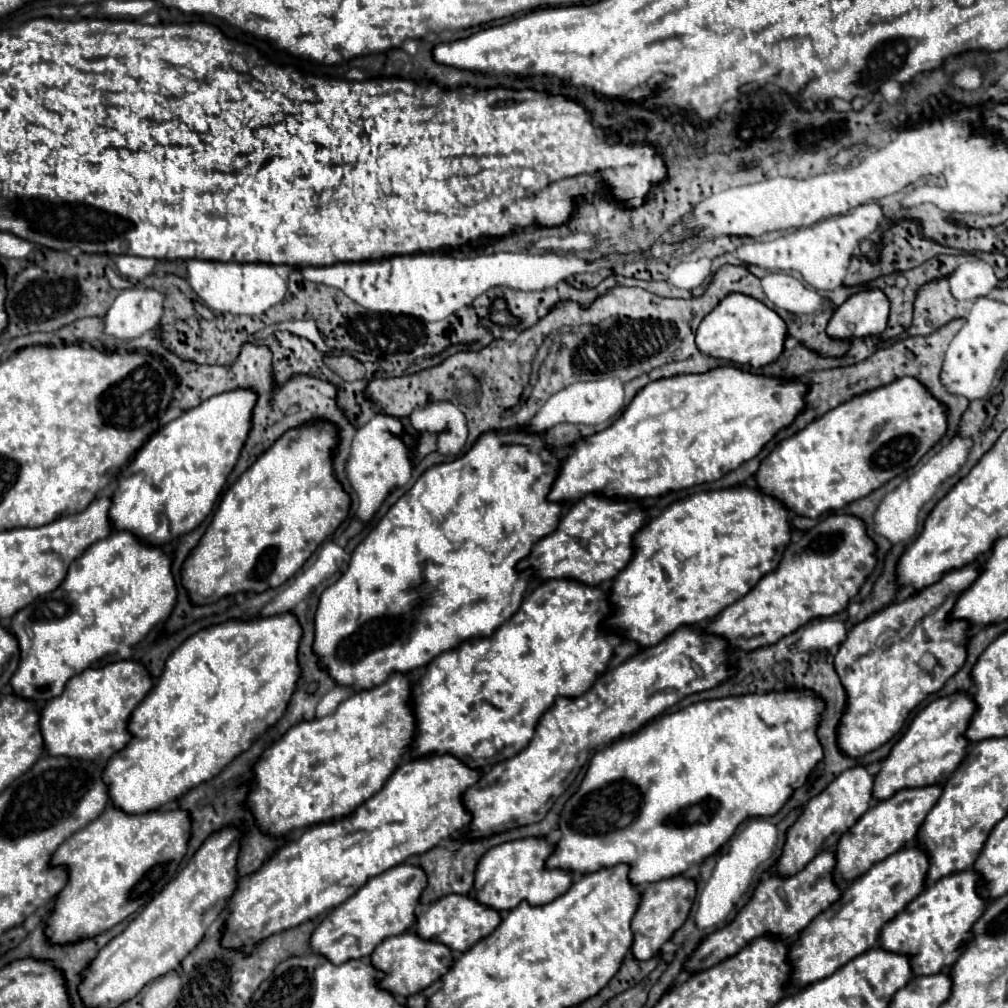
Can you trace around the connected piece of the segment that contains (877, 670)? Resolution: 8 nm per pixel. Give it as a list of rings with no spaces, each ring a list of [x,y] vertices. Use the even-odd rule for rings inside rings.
[[[979,562],[969,564],[961,570],[951,570],[933,586],[909,596],[901,604],[891,604],[881,612],[875,612],[865,622],[849,630],[845,642],[841,644],[835,656],[835,672],[839,674],[847,694],[847,706],[837,726],[837,746],[845,756],[861,758],[867,752],[889,742],[901,730],[909,712],[929,694],[943,688],[943,684],[963,666],[965,646],[959,646],[959,642],[965,638],[969,626],[963,620],[947,622],[947,614],[951,612],[959,592],[967,590],[975,582],[977,574],[979,574]]]

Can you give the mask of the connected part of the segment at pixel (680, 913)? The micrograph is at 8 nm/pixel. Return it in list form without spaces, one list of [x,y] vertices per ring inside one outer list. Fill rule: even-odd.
[[[675,876],[667,880],[659,880],[653,884],[647,884],[641,892],[641,902],[637,906],[637,912],[631,920],[631,932],[633,932],[633,946],[631,952],[637,960],[649,960],[653,958],[659,948],[673,936],[677,928],[685,922],[691,906],[695,900],[695,882]]]

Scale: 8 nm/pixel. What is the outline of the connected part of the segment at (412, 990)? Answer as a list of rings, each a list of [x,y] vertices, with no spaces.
[[[415,932],[391,936],[391,938],[383,940],[371,954],[371,964],[383,972],[383,978],[377,982],[377,986],[381,990],[391,992],[393,996],[405,996],[405,998],[425,990],[435,980],[439,980],[439,976],[443,976],[443,972],[447,972],[447,968],[451,968],[451,960],[453,960],[453,956],[447,946],[443,946],[439,942],[421,940]]]

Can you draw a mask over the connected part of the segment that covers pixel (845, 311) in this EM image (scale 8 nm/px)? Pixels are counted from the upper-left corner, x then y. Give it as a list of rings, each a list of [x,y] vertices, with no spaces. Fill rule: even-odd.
[[[863,290],[835,308],[827,326],[827,334],[837,340],[875,336],[887,326],[887,316],[887,296],[883,296],[879,290]]]

